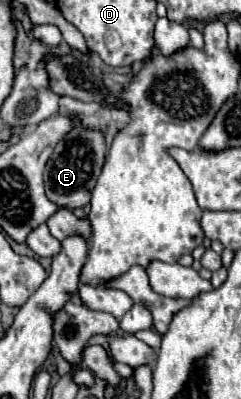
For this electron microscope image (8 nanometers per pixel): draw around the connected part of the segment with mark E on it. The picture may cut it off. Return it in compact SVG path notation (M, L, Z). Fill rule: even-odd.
M80 123L70 129L58 141L54 147L52 157L46 163L46 175L44 175L44 185L46 185L46 195L52 203L68 209L84 207L90 203L90 193L96 185L96 179L104 167L104 157L106 157L106 141L104 133L98 129L86 129Z

